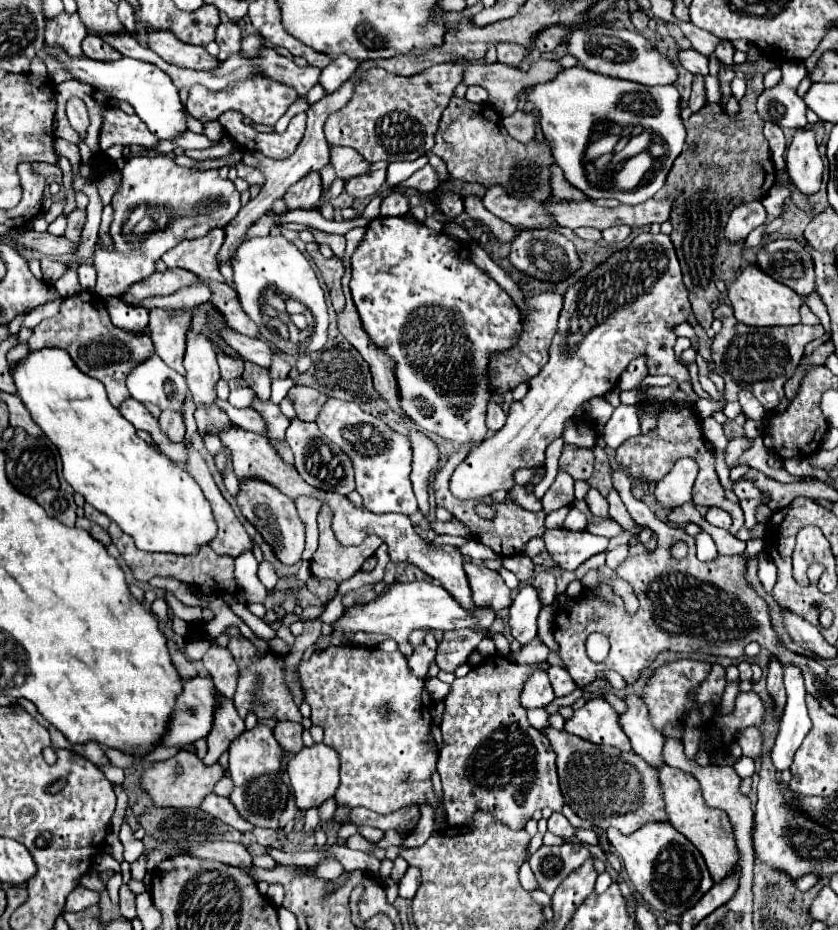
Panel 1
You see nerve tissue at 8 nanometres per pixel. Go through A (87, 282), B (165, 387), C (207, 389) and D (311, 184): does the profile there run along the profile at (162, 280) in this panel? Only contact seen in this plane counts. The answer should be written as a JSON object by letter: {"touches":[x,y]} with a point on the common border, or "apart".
{"A":"apart","B":"apart","C":"apart","D":"apart"}

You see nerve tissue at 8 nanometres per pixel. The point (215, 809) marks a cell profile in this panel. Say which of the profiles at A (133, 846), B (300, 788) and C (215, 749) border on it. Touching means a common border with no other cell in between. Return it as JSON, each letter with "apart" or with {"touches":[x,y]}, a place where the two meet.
{"A":"apart","B":"apart","C":"apart"}

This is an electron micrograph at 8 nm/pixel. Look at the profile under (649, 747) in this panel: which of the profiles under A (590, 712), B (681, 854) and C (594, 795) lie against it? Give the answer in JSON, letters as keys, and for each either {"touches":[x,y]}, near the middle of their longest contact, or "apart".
{"A":{"touches":[625,732]},"B":"apart","C":{"touches":[644,759]}}

